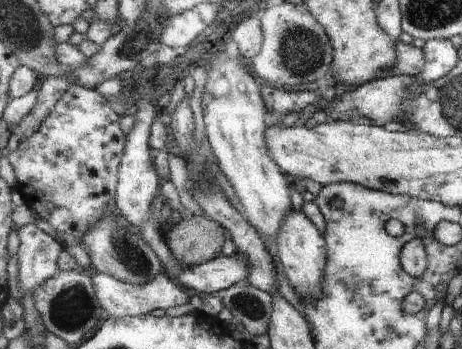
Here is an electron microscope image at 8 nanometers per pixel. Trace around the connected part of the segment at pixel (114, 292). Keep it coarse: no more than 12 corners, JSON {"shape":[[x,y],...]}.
{"shape":[[99,271],[90,276],[110,318],[143,316],[189,303],[163,273],[129,284]]}

